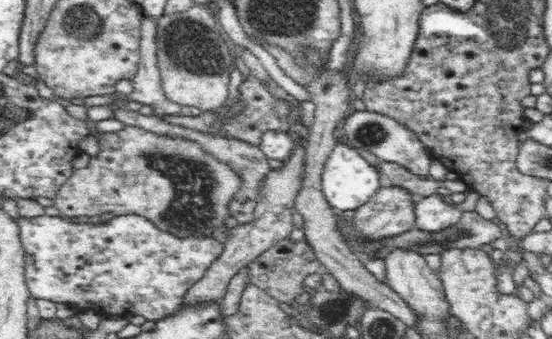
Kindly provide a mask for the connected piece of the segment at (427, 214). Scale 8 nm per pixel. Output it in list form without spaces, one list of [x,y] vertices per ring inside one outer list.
[[[434,192],[432,195],[418,197],[415,201],[415,227],[422,231],[446,229],[460,221],[463,211],[458,205]]]

